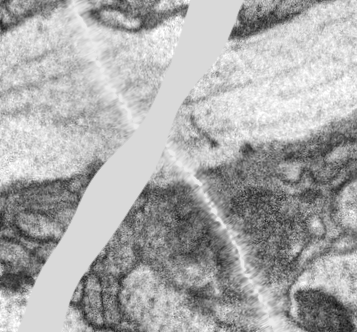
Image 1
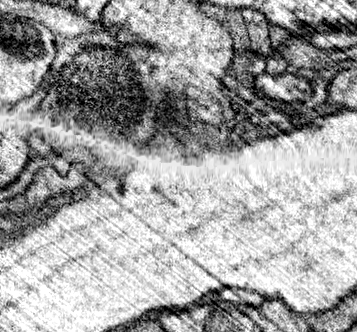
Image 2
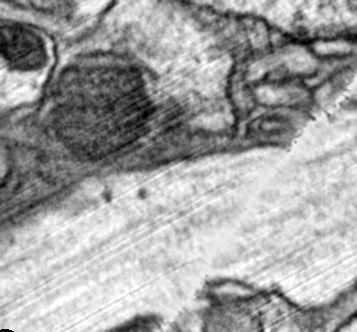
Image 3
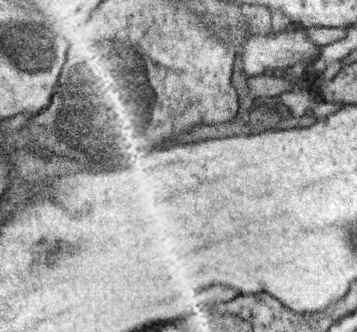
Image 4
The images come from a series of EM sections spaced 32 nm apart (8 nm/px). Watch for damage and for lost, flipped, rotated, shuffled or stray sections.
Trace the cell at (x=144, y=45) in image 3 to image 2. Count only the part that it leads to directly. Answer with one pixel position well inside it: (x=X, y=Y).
(x=97, y=98)

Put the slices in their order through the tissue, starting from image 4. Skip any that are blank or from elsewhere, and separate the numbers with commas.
4, 3, 2, 1

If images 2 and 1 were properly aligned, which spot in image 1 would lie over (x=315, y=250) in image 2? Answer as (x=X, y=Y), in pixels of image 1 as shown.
(x=45, y=64)

